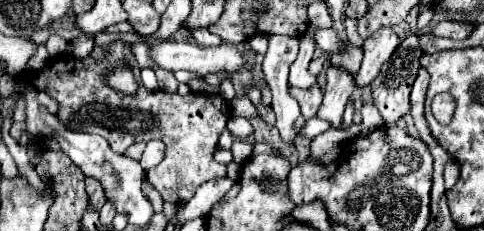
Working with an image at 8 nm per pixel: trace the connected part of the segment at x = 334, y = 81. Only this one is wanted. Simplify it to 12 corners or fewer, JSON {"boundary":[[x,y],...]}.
{"boundary":[[326,69],[318,117],[338,129],[354,77],[346,69]]}

